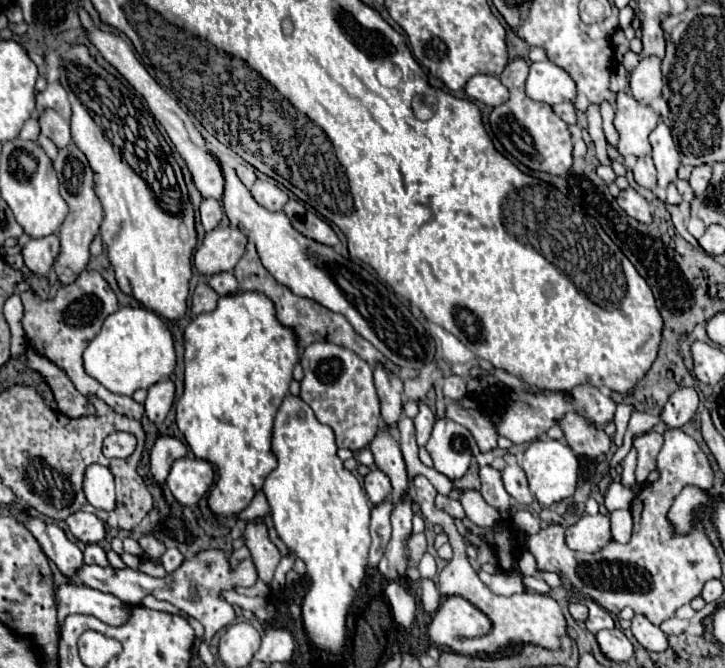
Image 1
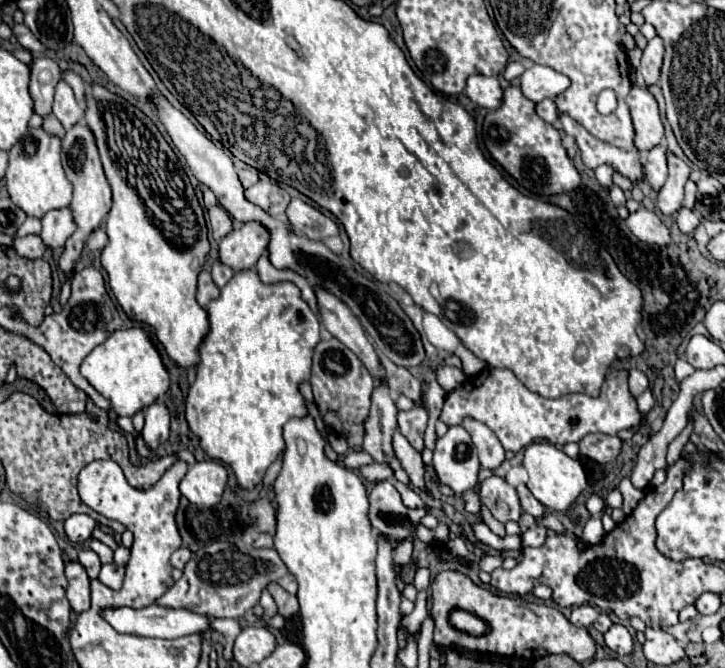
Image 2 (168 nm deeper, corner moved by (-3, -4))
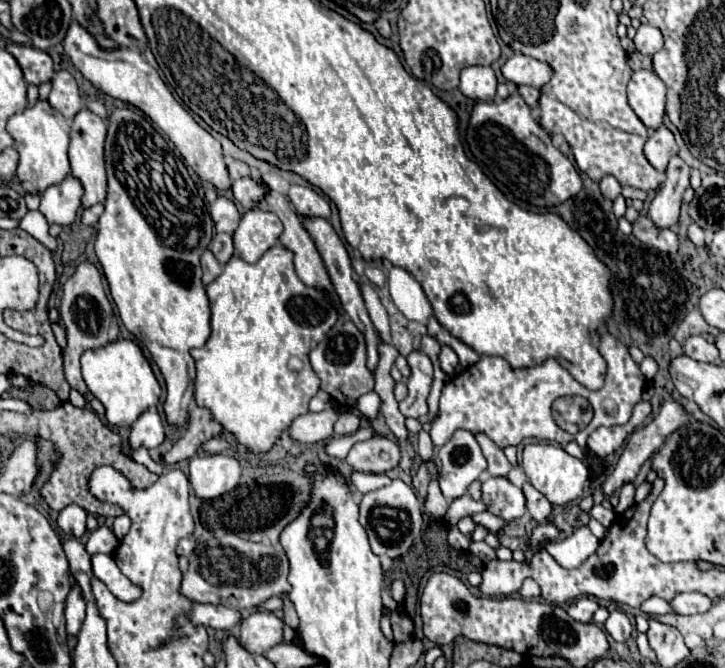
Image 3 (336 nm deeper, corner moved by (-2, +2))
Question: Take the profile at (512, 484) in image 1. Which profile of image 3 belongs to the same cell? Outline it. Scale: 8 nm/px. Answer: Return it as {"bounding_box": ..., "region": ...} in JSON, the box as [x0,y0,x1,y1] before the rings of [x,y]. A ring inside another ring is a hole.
{"bounding_box":[522,483,552,523],"region":[[[524,483],[522,491],[524,491],[524,497],[526,497],[526,509],[532,515],[532,519],[538,521],[538,523],[544,523],[552,513],[550,501],[540,491],[536,491],[530,483]]]}

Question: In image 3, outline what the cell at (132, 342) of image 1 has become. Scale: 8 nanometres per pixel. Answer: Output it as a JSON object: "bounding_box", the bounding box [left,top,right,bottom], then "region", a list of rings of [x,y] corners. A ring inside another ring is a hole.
{"bounding_box":[82,339,162,427],"region":[[[118,339],[104,345],[102,349],[86,351],[82,355],[82,377],[90,393],[104,403],[108,423],[116,427],[132,425],[140,417],[140,413],[158,405],[162,393],[158,379],[152,373],[150,361],[134,339]]]}

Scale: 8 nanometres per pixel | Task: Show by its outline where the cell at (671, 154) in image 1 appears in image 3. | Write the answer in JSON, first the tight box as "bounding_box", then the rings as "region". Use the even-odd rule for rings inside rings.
{"bounding_box":[648,155,690,227],"region":[[[678,155],[672,157],[666,169],[666,181],[660,185],[648,209],[650,219],[658,227],[672,227],[678,221],[682,193],[690,185],[688,177],[690,177],[690,167]]]}

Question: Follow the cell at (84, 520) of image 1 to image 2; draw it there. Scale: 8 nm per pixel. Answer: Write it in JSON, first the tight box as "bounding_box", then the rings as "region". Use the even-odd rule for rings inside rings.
{"bounding_box":[65,515,97,543],"region":[[[71,515],[65,519],[65,533],[71,541],[83,543],[91,539],[95,525],[97,525],[95,519],[91,519],[89,515]]]}

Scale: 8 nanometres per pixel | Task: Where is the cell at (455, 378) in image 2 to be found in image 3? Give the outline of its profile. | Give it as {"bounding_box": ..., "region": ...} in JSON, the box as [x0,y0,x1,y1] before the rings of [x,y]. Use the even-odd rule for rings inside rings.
{"bounding_box":[440,347,458,375],"region":[[[442,347],[442,353],[440,353],[440,367],[442,367],[442,371],[446,375],[454,375],[456,365],[458,365],[456,353],[450,347]]]}

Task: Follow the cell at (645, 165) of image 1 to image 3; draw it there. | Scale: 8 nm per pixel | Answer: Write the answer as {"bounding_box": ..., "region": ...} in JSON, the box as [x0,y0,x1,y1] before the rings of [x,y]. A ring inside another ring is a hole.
{"bounding_box":[644,125,678,171],"region":[[[660,125],[656,131],[652,131],[644,145],[646,159],[658,171],[666,171],[670,157],[676,153],[678,153],[678,145],[674,141],[674,135],[666,129],[666,125]]]}

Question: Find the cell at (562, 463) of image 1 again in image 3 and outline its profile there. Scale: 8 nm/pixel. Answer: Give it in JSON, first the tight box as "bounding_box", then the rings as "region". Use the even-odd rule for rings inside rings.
{"bounding_box":[522,443,588,507],"region":[[[528,443],[524,447],[522,469],[528,481],[532,483],[532,487],[536,487],[552,505],[560,505],[560,507],[578,499],[588,479],[588,469],[580,459],[568,455],[560,445],[550,445],[550,443]]]}

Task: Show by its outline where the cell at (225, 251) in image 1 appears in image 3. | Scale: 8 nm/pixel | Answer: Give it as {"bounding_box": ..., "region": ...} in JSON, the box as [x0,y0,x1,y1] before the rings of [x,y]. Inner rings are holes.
{"bounding_box":[234,209,282,263],"region":[[[250,209],[242,215],[238,229],[234,231],[234,251],[248,263],[258,261],[272,245],[278,243],[282,233],[282,221],[262,209]]]}

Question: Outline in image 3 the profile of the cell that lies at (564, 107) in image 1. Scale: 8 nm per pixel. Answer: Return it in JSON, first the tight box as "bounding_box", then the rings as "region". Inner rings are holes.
{"bounding_box":[520,87,540,109],"region":[[[520,87],[520,95],[524,97],[524,101],[532,107],[532,109],[538,109],[538,101],[540,101],[540,91],[536,87]]]}

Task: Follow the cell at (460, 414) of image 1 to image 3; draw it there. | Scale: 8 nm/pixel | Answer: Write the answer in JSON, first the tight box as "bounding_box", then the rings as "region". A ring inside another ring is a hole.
{"bounding_box":[476,433,512,477],"region":[[[476,433],[476,441],[482,447],[482,453],[484,453],[486,461],[488,461],[488,469],[486,469],[488,475],[492,475],[492,477],[506,477],[508,471],[512,469],[512,465],[506,459],[504,451],[486,433]]]}

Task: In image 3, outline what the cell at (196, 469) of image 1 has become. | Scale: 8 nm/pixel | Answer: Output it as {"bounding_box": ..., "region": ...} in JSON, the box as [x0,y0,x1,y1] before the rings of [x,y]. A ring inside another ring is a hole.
{"bounding_box":[190,455,242,499],"region":[[[196,455],[190,459],[190,485],[198,499],[216,499],[238,485],[242,467],[228,455]]]}

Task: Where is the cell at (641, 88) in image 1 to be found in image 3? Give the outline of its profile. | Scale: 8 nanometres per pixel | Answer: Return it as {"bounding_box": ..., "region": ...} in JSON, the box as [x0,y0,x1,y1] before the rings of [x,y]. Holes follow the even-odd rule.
{"bounding_box":[634,25,664,57],"region":[[[640,25],[636,37],[634,37],[634,45],[636,51],[642,55],[652,57],[652,53],[658,53],[664,45],[664,37],[660,33],[660,29],[652,27],[652,25]]]}

